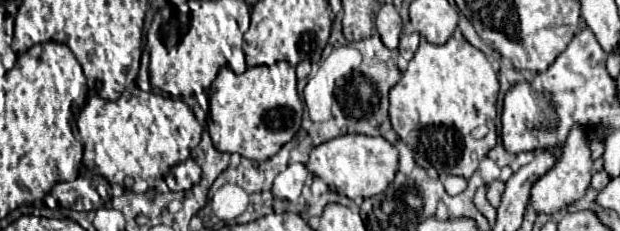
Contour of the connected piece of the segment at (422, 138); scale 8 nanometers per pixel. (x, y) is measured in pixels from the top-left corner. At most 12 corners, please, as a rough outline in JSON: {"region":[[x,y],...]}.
{"region":[[422,39],[390,89],[416,163],[470,179],[496,147],[498,75]]}

